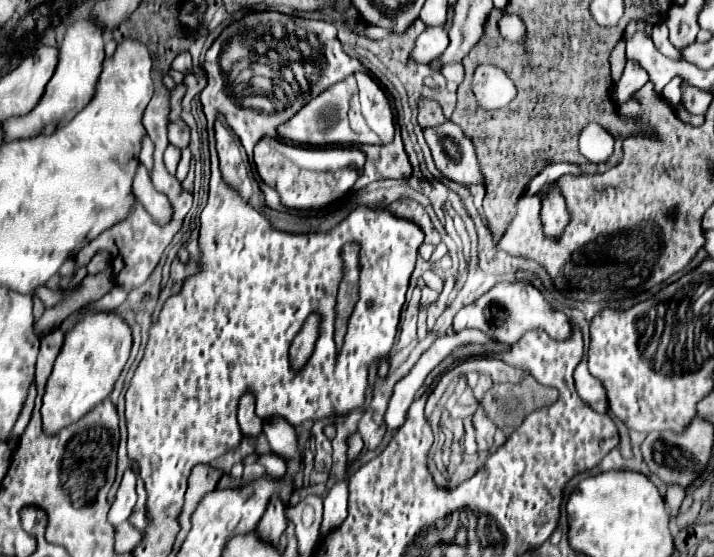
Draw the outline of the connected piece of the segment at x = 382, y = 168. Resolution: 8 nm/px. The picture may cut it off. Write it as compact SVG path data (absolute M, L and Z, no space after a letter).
M396 134L392 142L380 146L362 146L366 152L364 174L358 178L358 188L368 186L374 180L382 178L402 178L412 174L412 164L404 152L402 140Z

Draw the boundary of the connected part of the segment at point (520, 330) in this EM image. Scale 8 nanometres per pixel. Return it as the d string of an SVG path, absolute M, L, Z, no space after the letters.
M498 284L494 286L486 296L478 298L474 304L462 308L456 316L454 316L454 330L462 330L462 328L482 328L482 332L490 332L490 336L498 336L498 340L502 340L502 344L514 344L522 334L526 334L528 330L540 328L544 332L548 332L550 338L554 340L566 340L570 338L570 322L568 318L554 310L542 296L542 292L538 288L534 288L532 284Z

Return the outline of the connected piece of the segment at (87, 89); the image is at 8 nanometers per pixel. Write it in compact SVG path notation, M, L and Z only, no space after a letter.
M80 20L74 26L68 28L64 42L60 46L60 62L56 66L56 72L52 80L48 82L40 102L36 108L24 116L10 118L6 124L2 124L4 130L4 142L10 140L22 140L22 138L34 138L40 134L52 134L59 126L68 124L78 110L82 110L90 98L94 96L94 86L100 76L104 62L104 40L102 40L102 28L94 24L92 20Z

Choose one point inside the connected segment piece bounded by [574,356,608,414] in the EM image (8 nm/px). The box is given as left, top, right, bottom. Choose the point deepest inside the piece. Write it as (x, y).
(590, 388)

